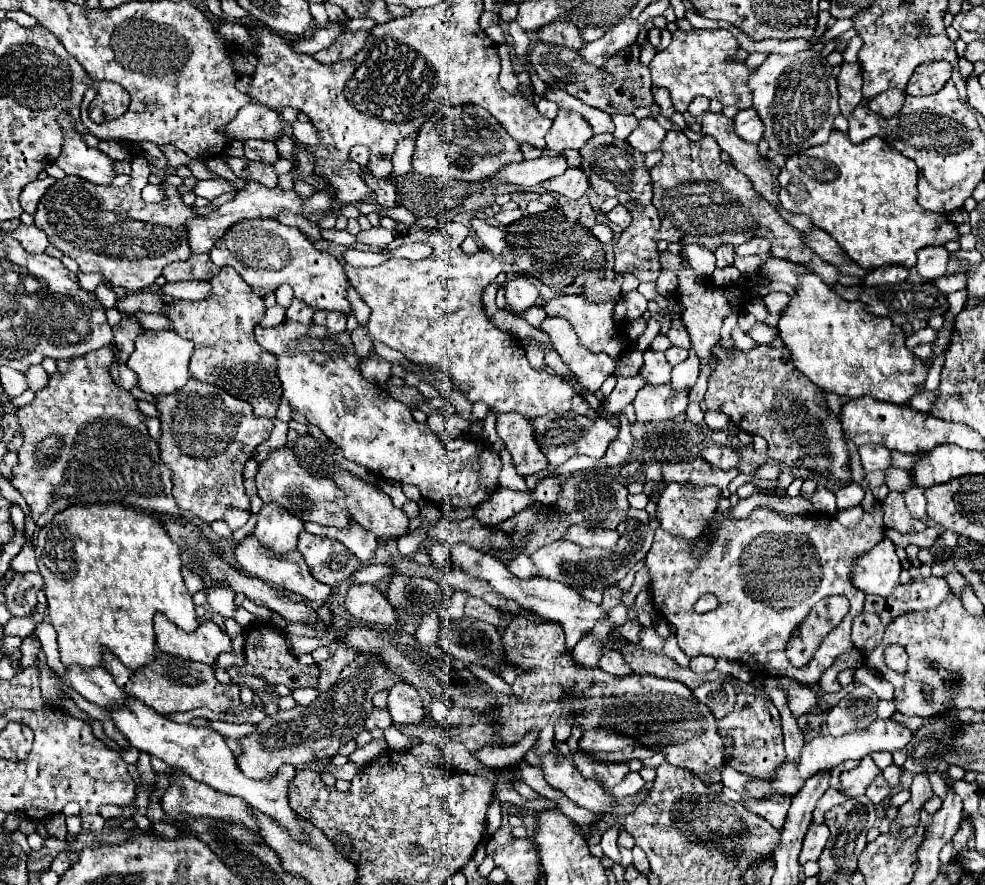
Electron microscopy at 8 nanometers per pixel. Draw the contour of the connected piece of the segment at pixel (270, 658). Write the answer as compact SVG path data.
M253 622L247 630L245 630L245 662L241 666L231 666L227 668L229 676L241 676L241 674L255 674L255 676L263 676L267 678L271 684L285 684L291 690L295 688L315 688L319 682L319 666L317 664L309 664L303 666L297 656L287 648L287 636L283 630L275 628L273 624L269 626L269 622Z

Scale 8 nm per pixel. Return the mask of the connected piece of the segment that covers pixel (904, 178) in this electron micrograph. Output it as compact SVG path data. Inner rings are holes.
M833 130L827 144L803 150L787 160L779 174L779 200L791 214L805 214L811 222L829 232L837 244L861 268L879 268L883 264L899 264L907 270L915 266L917 250L925 246L943 246L949 240L959 240L957 224L943 214L927 212L917 204L917 166L913 160L899 154L883 138L869 138L861 144L851 144L849 136Z

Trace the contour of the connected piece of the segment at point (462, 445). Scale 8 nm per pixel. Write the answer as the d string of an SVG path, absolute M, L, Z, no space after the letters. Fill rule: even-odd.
M283 322L273 328L261 328L261 326L255 328L257 342L265 350L275 352L275 356L279 356L277 376L283 386L283 396L289 400L291 408L301 412L307 418L307 422L319 426L323 430L323 434L343 450L345 460L351 460L367 470L373 470L375 474L383 476L387 480L395 480L401 484L415 484L421 490L421 496L425 500L429 500L431 504L453 504L457 508L475 508L481 502L485 502L499 488L499 484L497 484L497 478L501 472L499 454L493 452L489 448L489 444L485 444L485 442L481 444L481 442L475 442L465 436L459 436L449 442L441 440L427 426L427 422L423 422L423 424L417 422L405 404L391 398L379 386L367 382L359 372L359 358L353 352L353 342L349 338L349 332L343 332L337 338L333 338L337 342L337 346L343 346L345 352L343 352L343 358L331 358L331 360L327 360L327 356L323 356L323 354L297 354L293 358L293 354L289 354L289 342L295 342L303 336L323 340L323 338L329 338L331 334L323 326L317 326L317 324L303 326L297 322Z

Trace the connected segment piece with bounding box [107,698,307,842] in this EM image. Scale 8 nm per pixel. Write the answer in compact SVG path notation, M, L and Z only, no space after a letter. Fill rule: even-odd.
M125 698L123 704L111 704L107 708L107 718L129 740L129 744L133 748L163 758L167 762L167 766L175 766L175 768L183 770L185 774L189 774L191 778L213 786L215 790L243 798L247 804L269 814L273 820L277 820L281 826L285 826L293 838L307 842L307 836L301 832L301 826L295 820L295 812L291 810L289 798L287 798L289 780L295 776L293 766L281 766L279 774L269 782L251 780L251 778L243 776L243 772L239 772L239 768L235 764L235 754L229 750L225 736L221 736L217 730L213 730L209 726L195 728L191 724L175 724L175 722L167 720L165 716L157 714L153 708L145 706L137 698Z

